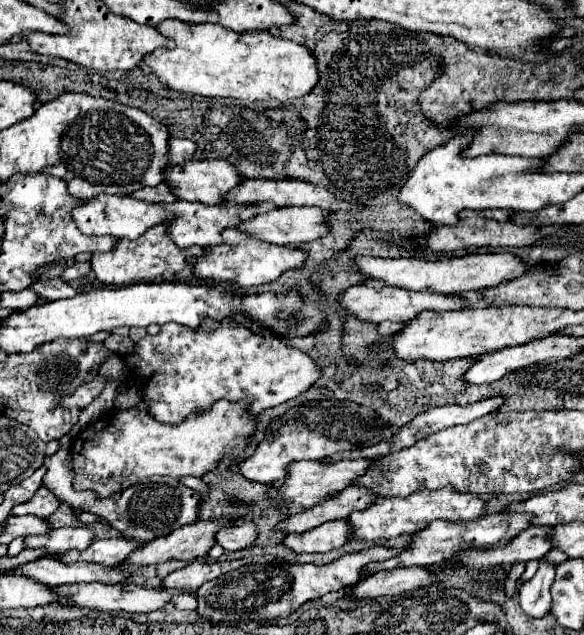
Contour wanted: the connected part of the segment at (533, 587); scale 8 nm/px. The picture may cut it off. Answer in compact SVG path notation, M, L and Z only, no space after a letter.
M541 562L537 574L519 588L519 600L525 614L533 618L543 618L547 614L551 604L549 588L553 584L553 574L555 574L555 566Z

